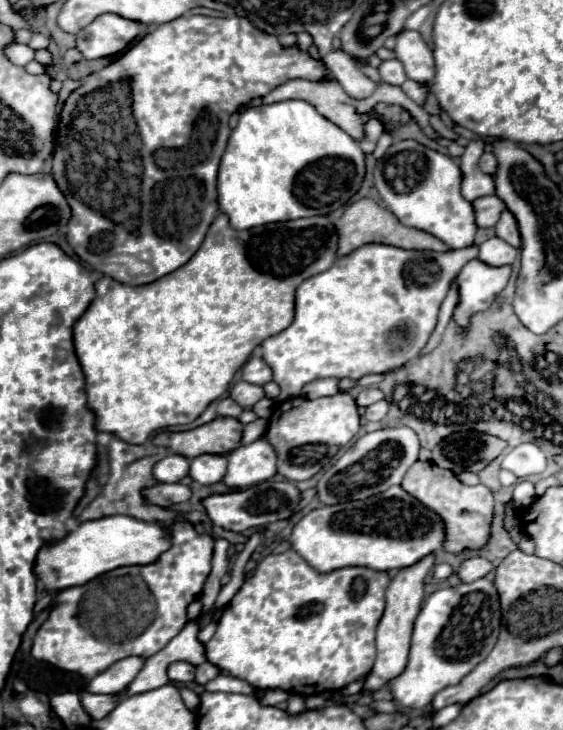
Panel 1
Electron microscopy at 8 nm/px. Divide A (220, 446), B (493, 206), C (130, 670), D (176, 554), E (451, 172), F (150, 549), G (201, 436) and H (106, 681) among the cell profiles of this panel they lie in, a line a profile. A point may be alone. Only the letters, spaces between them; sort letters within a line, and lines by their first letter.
A G
B
C H
D
E
F

